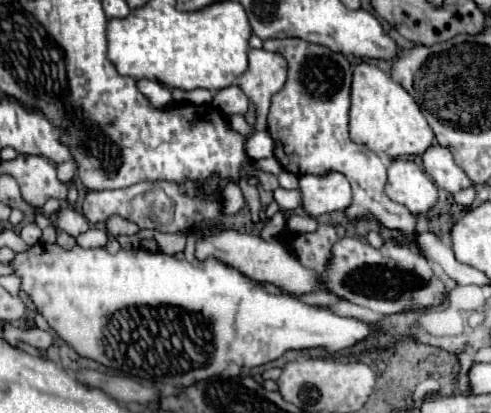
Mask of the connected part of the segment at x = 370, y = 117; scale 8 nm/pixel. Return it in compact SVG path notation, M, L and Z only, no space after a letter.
M361 62L353 70L349 136L353 142L367 146L371 152L391 158L423 154L423 150L427 150L427 146L431 146L435 140L435 134L429 128L423 112L407 94L407 90L397 84L391 74L379 70L369 62Z

